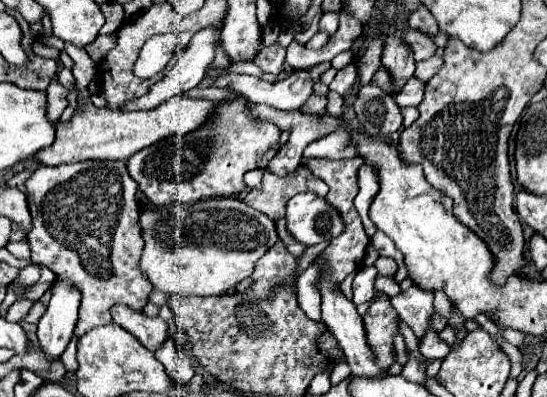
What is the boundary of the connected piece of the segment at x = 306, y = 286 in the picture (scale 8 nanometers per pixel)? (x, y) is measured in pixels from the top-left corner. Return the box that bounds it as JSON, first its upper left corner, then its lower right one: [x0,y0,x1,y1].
[297,268,321,322]

